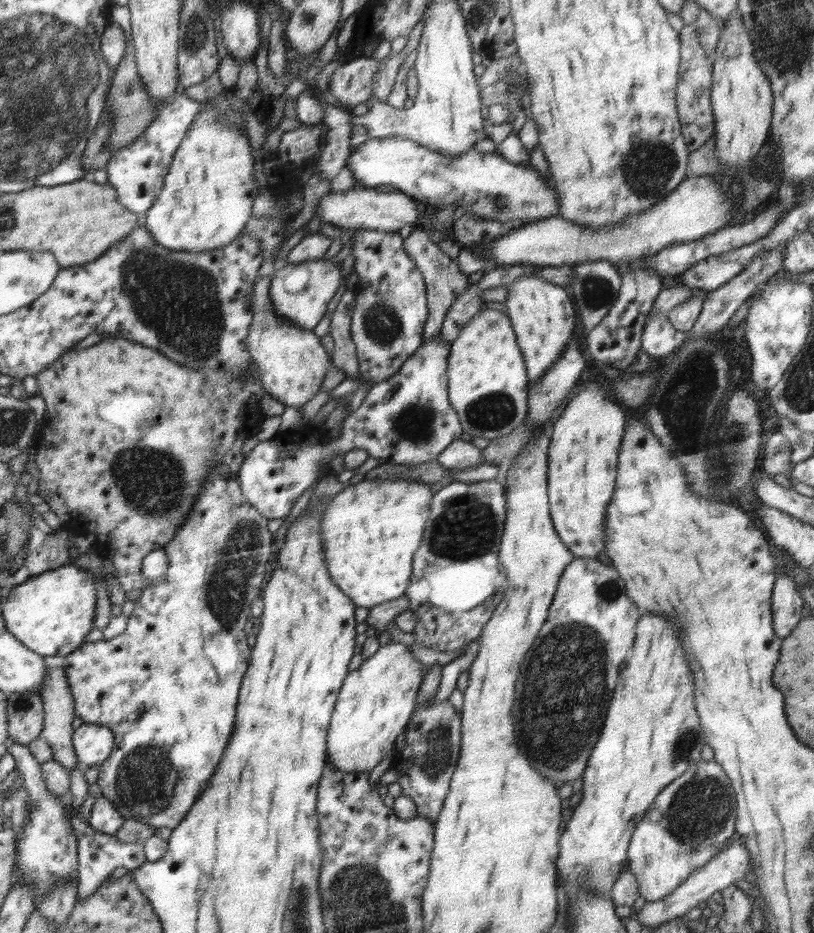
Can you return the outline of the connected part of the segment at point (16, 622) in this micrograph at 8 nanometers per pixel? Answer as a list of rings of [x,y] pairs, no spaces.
[[[74,564],[30,577],[13,589],[7,599],[2,606],[8,630],[43,657],[56,656],[59,660],[74,653],[92,630],[96,612],[94,576]]]

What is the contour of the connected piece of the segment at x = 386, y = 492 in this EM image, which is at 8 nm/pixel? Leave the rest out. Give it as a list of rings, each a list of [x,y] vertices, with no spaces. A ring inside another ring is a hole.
[[[364,479],[336,494],[321,519],[324,558],[335,586],[355,603],[372,607],[404,596],[414,553],[422,542],[433,500],[431,486],[408,480]]]

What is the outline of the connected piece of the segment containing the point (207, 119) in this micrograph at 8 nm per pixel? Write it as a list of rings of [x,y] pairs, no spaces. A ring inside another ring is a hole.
[[[208,102],[209,106],[196,116],[196,119],[192,122],[192,126],[188,128],[188,134],[184,136],[184,140],[180,142],[178,150],[174,154],[174,158],[170,164],[170,168],[164,177],[163,187],[160,191],[158,197],[150,209],[143,214],[145,220],[144,226],[148,230],[148,234],[156,240],[156,244],[164,246],[164,249],[168,251],[186,251],[188,253],[206,253],[207,251],[216,251],[220,249],[220,246],[226,246],[228,242],[232,242],[234,238],[241,234],[242,229],[246,226],[248,219],[250,219],[252,214],[252,205],[254,204],[254,199],[258,197],[262,190],[259,190],[258,183],[254,177],[254,163],[259,159],[259,157],[253,152],[251,145],[248,141],[248,137],[244,136],[242,132],[230,128],[230,126],[224,126],[217,120],[217,111],[211,106],[212,102]]]

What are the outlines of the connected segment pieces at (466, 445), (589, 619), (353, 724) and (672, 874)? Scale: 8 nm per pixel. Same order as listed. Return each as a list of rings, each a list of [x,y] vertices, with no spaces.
[[[456,439],[451,442],[436,461],[444,469],[462,470],[476,469],[483,460],[482,449],[477,448],[471,441]]]
[[[574,557],[570,561],[558,581],[548,618],[520,666],[520,678],[514,692],[517,701],[512,708],[512,721],[516,746],[540,775],[554,782],[561,780],[572,784],[584,773],[603,730],[612,691],[618,683],[620,664],[626,661],[634,645],[636,623],[641,616],[642,611],[627,596],[624,579],[613,566],[592,557]]]
[[[390,641],[384,646],[380,645],[372,657],[349,672],[340,687],[331,716],[326,738],[326,763],[332,763],[338,771],[346,773],[370,772],[380,760],[396,752],[394,741],[405,732],[411,714],[417,708],[416,696],[422,684],[422,668],[422,662],[410,653],[408,645]]]
[[[700,760],[692,764],[675,781],[658,793],[652,806],[646,809],[640,823],[636,823],[628,845],[628,868],[634,874],[639,895],[646,903],[662,900],[684,882],[692,871],[704,866],[720,854],[735,832],[736,794],[724,769],[714,760]]]

